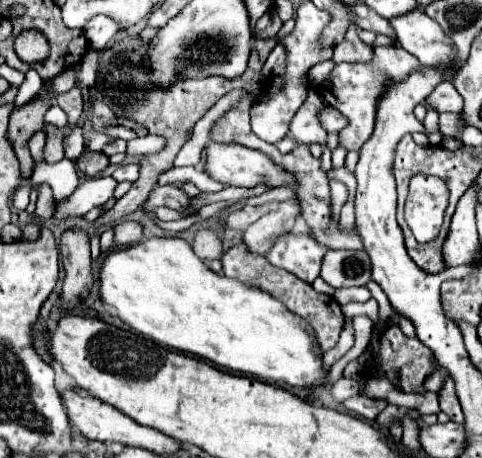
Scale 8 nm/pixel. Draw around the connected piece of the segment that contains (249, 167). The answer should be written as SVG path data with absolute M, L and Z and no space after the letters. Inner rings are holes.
M210 143L206 147L206 173L210 177L214 177L216 181L224 183L224 185L234 185L234 187L246 187L252 189L256 185L266 185L266 187L284 187L284 185L292 185L296 183L294 175L288 173L286 169L282 169L280 165L276 165L268 155L242 147L242 145L234 145L234 143Z

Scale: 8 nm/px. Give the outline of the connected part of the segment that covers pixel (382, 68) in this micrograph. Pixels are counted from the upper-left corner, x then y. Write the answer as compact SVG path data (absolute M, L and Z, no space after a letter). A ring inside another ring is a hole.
M386 45L376 47L374 61L368 63L340 63L334 67L323 85L320 85L320 94L327 104L336 107L340 113L344 113L350 121L340 131L340 145L344 145L348 151L358 151L372 135L374 121L376 121L376 107L380 101L380 95L386 91L386 85L404 81L412 71L420 71L418 59L414 59L410 53L406 53L398 45Z

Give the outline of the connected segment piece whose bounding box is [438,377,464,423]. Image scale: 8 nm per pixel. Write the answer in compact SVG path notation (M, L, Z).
M446 377L442 389L438 391L440 409L450 417L450 421L454 421L454 423L464 423L464 413L462 413L462 409L460 409L458 397L457 399L450 399L450 394L453 392L451 386L455 387L453 379Z

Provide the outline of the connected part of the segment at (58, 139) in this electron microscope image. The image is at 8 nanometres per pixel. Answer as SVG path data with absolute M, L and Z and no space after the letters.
M46 127L46 129L48 129L48 143L44 149L44 159L48 163L56 163L56 161L64 159L64 147L62 147L64 133L58 131L56 127Z

